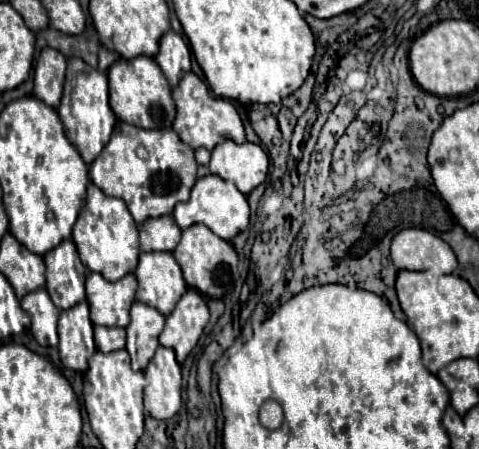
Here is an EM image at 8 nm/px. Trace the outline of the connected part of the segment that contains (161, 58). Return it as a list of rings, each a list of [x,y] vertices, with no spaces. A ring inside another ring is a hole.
[[[167,31],[159,47],[161,49],[155,55],[155,61],[159,63],[169,85],[175,87],[181,81],[181,75],[191,69],[191,51],[183,41],[183,37],[177,35],[175,31]]]

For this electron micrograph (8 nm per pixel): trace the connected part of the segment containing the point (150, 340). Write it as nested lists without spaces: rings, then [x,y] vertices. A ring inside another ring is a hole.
[[[135,301],[131,307],[131,323],[127,325],[127,351],[131,355],[131,367],[143,371],[159,347],[159,331],[163,331],[165,317],[153,307]]]

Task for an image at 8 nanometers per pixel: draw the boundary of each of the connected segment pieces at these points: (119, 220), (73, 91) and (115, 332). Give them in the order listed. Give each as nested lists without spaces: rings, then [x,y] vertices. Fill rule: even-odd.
[[[93,183],[87,187],[87,199],[85,207],[73,227],[73,237],[77,245],[79,257],[89,271],[101,273],[109,281],[119,281],[123,275],[135,271],[137,259],[139,259],[139,233],[137,225],[131,219],[127,205],[123,199],[107,197],[101,189],[97,189]]]
[[[71,57],[67,61],[67,83],[63,89],[61,105],[57,107],[57,113],[67,129],[67,137],[77,147],[85,163],[91,163],[99,151],[105,147],[105,143],[111,137],[115,115],[109,107],[109,93],[107,93],[107,75],[89,67],[83,59]]]
[[[95,325],[95,345],[103,353],[111,353],[125,347],[125,329],[123,327],[99,327]]]

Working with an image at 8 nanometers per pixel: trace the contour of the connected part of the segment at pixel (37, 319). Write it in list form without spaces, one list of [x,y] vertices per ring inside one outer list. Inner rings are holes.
[[[35,289],[21,299],[21,307],[31,315],[31,333],[39,345],[57,347],[57,319],[59,309],[51,303],[47,291]]]

